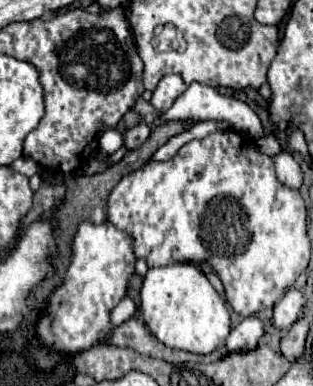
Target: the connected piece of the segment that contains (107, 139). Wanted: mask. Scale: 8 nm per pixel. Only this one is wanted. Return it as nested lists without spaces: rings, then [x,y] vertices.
[[[118,129],[104,131],[104,135],[100,137],[100,149],[104,153],[114,153],[120,147],[122,147],[122,133]]]

